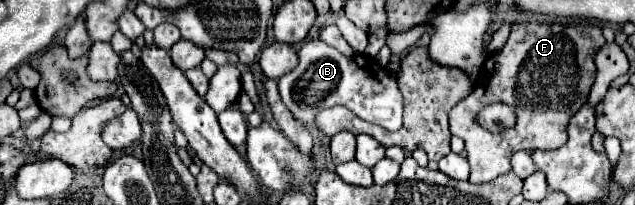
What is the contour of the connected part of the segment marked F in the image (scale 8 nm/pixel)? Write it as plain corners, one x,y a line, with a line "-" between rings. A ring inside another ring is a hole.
513,23
503,49
489,55
479,69
475,89
453,107
449,115
451,133
465,141
471,165
471,183
487,183
511,169
509,159
517,151
559,149
567,141
571,113
577,113
589,97
595,81
595,51
605,43
601,27
593,23
-
569,39
575,47
579,69
577,101
569,101
-
489,103
507,103
517,109
517,123
493,135
475,123
475,115

